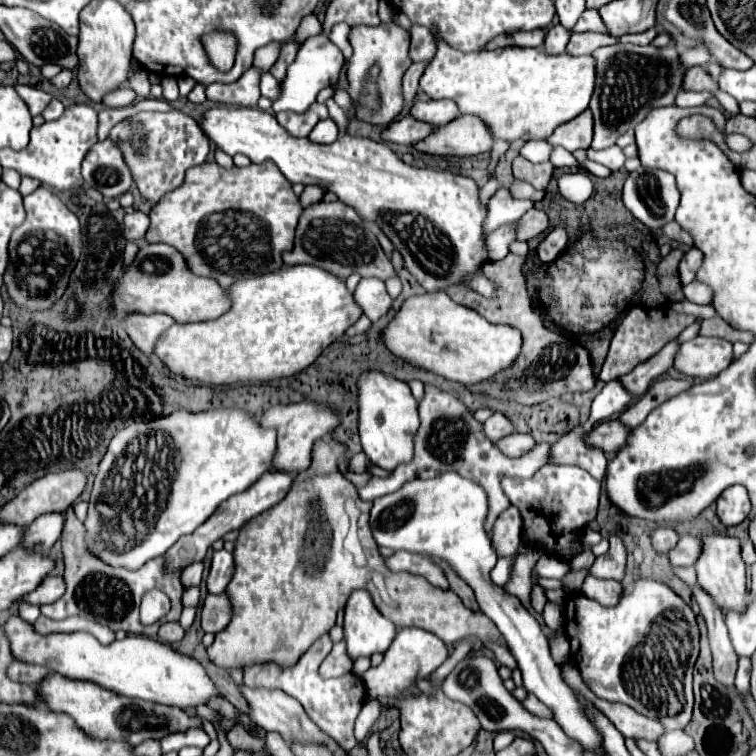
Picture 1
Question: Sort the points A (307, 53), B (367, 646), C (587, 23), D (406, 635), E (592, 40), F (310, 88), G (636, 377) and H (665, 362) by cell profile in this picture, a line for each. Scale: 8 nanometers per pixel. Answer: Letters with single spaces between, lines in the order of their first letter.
A F
B
C
D
E
G H

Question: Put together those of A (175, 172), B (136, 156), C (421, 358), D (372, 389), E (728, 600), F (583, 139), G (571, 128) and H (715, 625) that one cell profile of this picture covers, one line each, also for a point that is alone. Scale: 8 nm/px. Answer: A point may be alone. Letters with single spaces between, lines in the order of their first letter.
A B
C
D
E
F G
H

